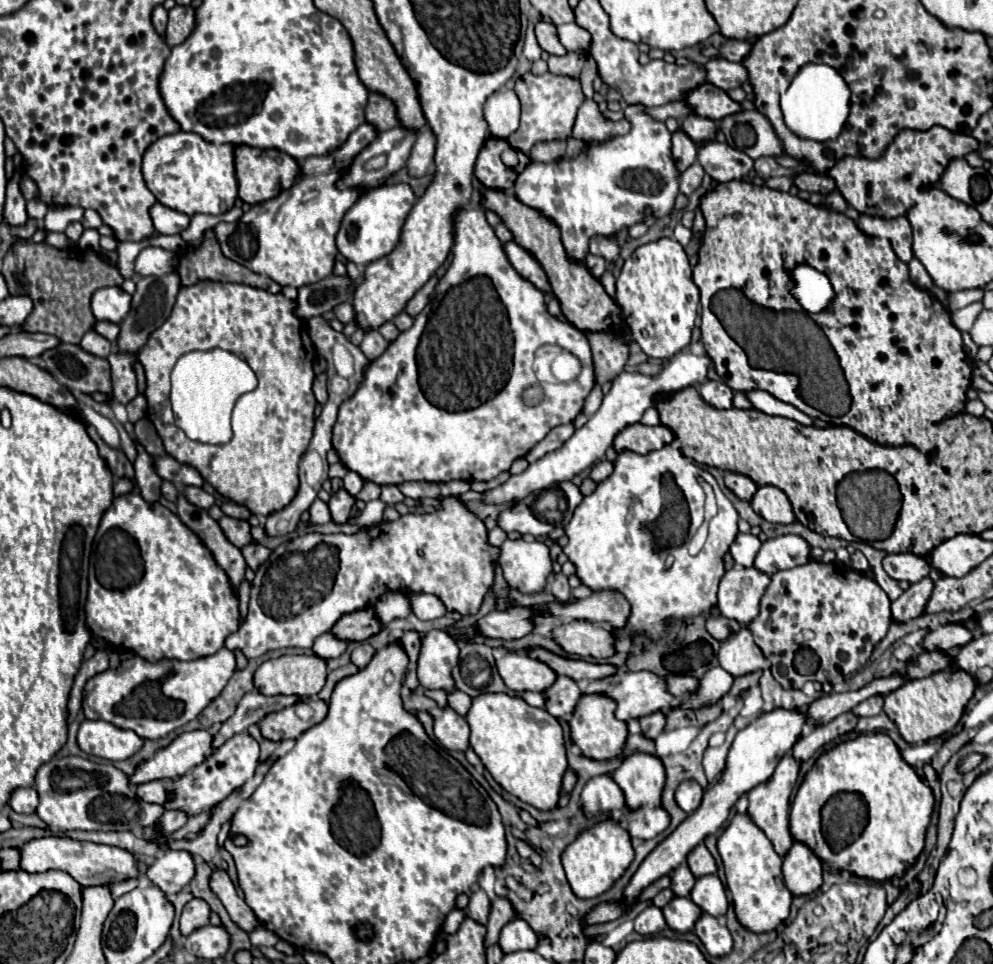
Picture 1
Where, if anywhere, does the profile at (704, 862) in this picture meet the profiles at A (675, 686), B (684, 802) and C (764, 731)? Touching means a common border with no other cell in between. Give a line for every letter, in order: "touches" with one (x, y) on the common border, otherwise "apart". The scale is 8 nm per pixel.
A: apart
B: apart
C: touches (691, 850)

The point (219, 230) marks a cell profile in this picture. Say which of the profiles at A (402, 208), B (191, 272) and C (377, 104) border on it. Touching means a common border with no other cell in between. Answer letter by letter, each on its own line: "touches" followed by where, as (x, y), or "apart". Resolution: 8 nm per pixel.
A: touches (342, 219)
B: touches (242, 263)
C: touches (373, 125)

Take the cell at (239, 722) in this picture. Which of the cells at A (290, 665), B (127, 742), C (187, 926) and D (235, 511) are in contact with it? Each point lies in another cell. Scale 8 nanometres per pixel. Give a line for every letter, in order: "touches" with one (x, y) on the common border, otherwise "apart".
A: touches (276, 695)
B: apart
C: apart
D: apart

